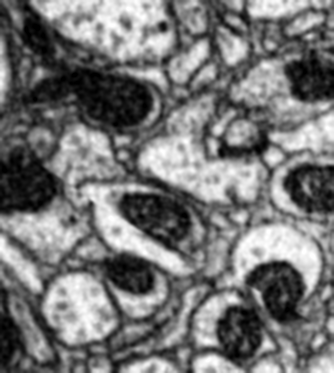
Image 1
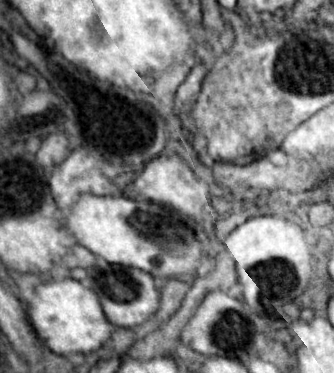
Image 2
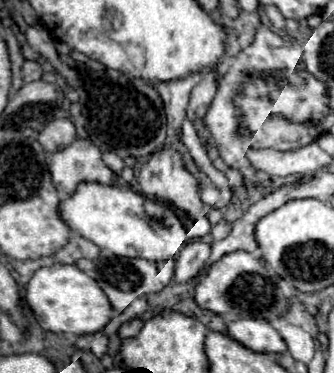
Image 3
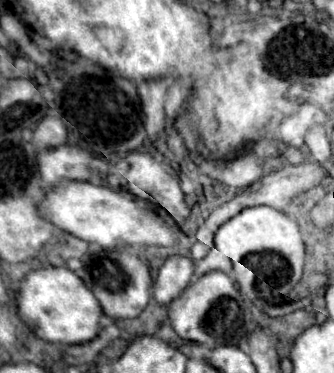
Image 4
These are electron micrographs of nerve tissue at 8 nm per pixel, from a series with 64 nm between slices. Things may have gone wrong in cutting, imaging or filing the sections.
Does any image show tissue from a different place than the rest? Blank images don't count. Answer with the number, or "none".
none

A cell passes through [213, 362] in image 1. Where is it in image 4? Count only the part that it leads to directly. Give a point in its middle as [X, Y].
[234, 361]

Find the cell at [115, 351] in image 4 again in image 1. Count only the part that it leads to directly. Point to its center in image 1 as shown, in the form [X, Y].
[101, 369]

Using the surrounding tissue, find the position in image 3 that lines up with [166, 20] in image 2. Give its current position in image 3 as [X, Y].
[183, 17]

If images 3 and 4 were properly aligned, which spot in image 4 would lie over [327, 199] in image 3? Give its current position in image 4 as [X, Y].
[280, 204]

